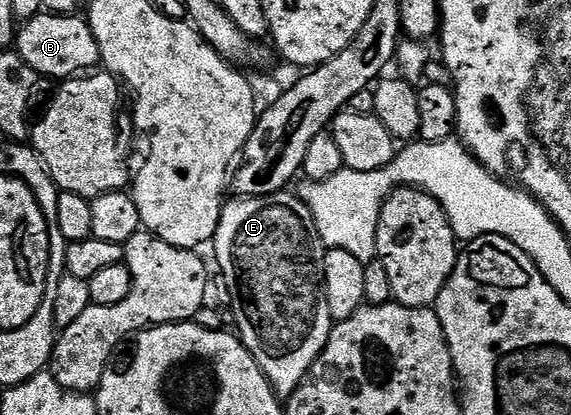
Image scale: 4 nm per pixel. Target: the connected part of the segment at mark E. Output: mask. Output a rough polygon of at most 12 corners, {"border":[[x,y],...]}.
{"border":[[286,190],[230,199],[211,244],[278,398],[327,346],[326,249]]}

